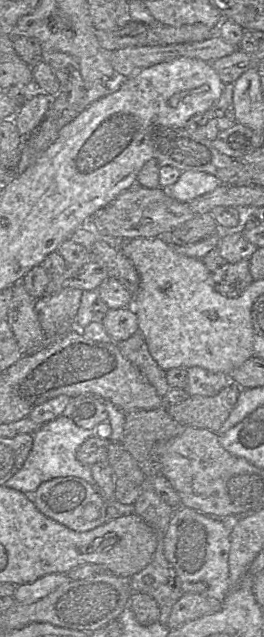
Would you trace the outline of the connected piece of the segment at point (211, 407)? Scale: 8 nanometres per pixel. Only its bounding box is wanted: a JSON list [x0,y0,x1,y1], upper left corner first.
[166,382,241,432]

